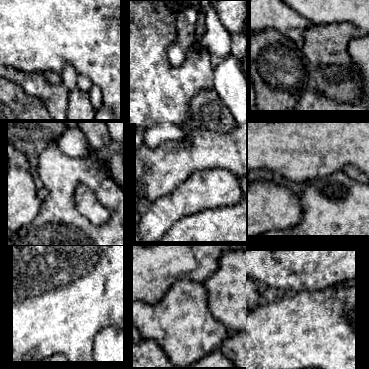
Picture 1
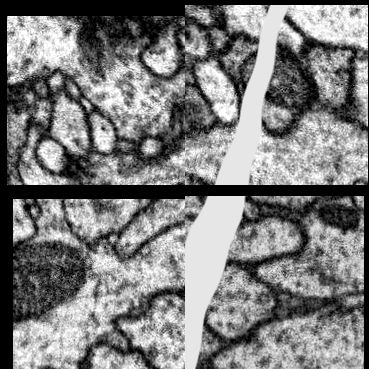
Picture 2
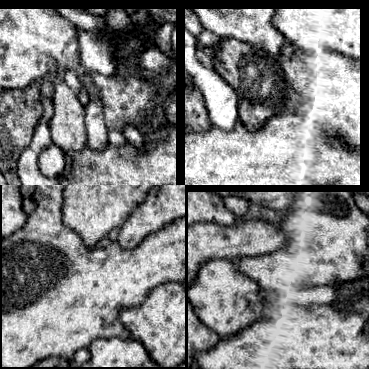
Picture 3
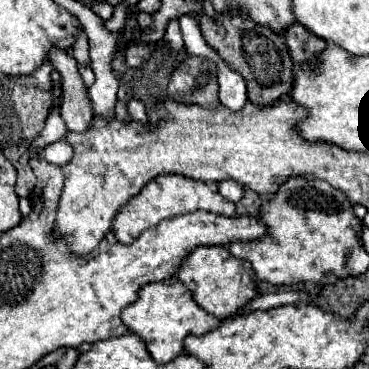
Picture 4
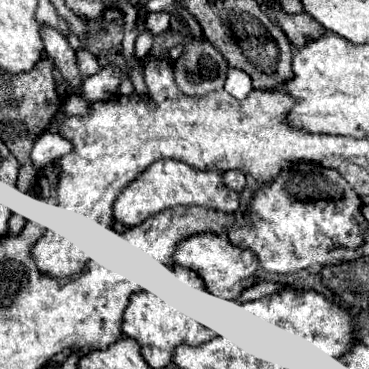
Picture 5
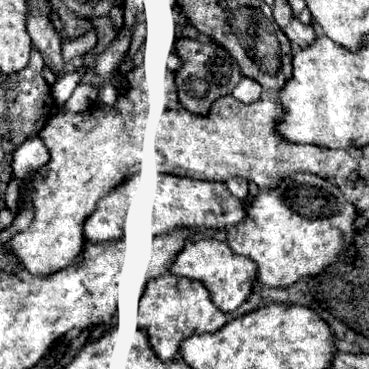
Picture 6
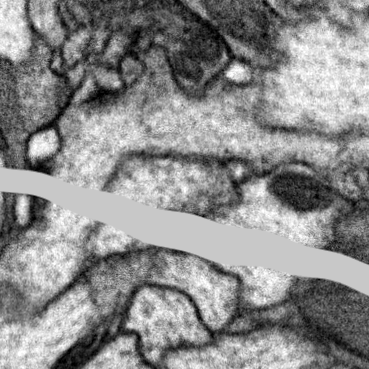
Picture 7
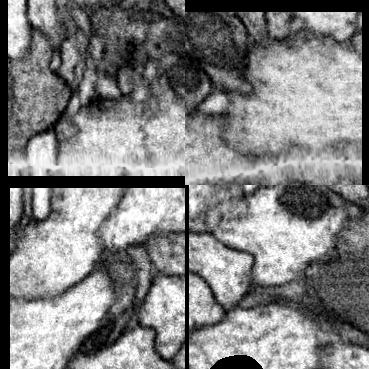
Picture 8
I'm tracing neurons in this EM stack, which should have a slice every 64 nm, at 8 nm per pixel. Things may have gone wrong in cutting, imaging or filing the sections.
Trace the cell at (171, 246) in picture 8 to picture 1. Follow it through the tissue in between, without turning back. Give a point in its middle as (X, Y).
(239, 292)

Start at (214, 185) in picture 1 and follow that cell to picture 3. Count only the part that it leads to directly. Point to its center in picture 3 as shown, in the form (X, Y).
(174, 198)

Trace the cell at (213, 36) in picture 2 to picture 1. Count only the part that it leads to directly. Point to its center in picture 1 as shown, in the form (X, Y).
(240, 46)

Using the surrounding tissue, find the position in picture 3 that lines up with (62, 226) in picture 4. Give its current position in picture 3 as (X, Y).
(62, 229)

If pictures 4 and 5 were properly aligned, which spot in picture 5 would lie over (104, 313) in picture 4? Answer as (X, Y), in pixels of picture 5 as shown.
(100, 321)

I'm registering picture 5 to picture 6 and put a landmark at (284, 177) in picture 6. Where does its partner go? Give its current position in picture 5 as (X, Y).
(282, 165)

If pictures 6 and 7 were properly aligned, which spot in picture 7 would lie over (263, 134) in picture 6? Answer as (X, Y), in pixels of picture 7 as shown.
(259, 118)

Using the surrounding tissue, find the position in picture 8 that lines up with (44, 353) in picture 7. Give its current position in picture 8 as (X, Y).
(65, 333)

